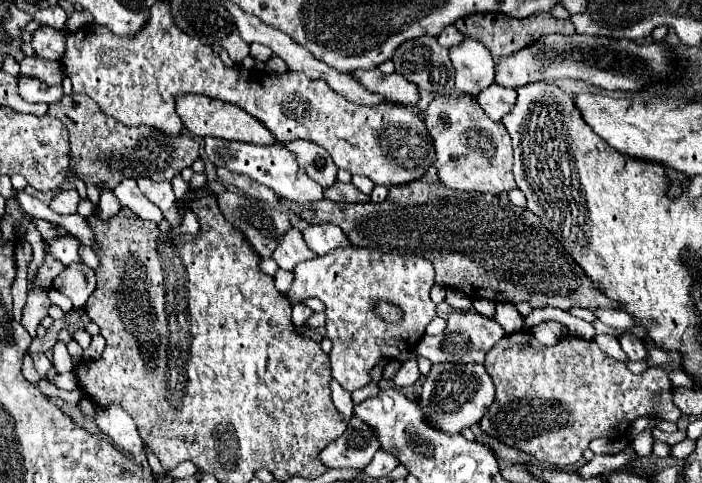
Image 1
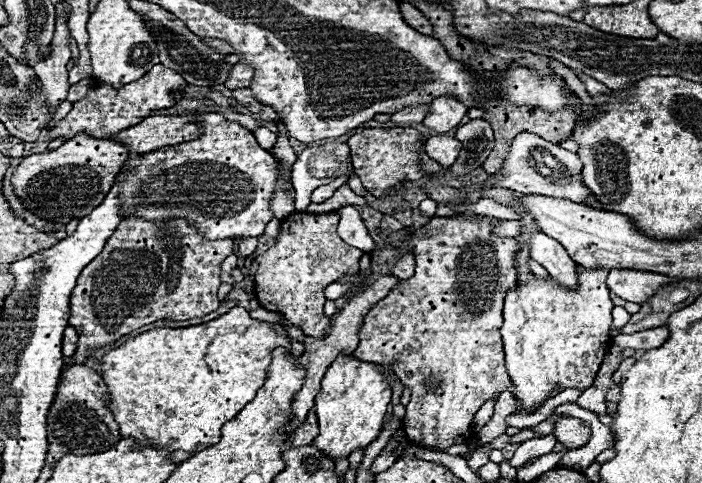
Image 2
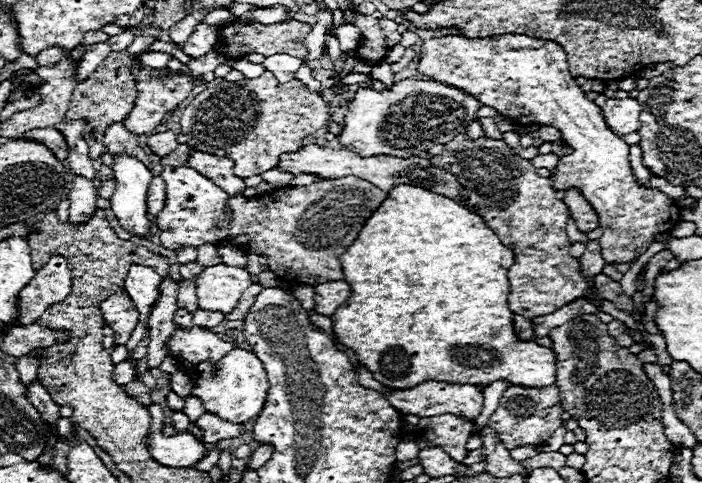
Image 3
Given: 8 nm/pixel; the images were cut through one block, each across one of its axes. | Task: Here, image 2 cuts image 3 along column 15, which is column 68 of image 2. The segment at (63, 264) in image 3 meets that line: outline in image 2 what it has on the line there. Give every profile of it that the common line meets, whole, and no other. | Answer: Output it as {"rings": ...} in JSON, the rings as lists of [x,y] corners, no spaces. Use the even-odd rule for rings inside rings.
{"rings":[[[122,220],[104,250],[82,270],[78,276],[76,288],[70,296],[70,320],[80,334],[80,344],[74,354],[76,364],[84,362],[92,350],[112,344],[120,336],[130,334],[132,330],[156,322],[156,320],[190,320],[214,312],[220,306],[216,296],[220,280],[220,264],[226,256],[234,252],[232,240],[206,240],[194,232],[194,226],[186,220],[166,220],[162,224],[150,224],[148,220]]]}

